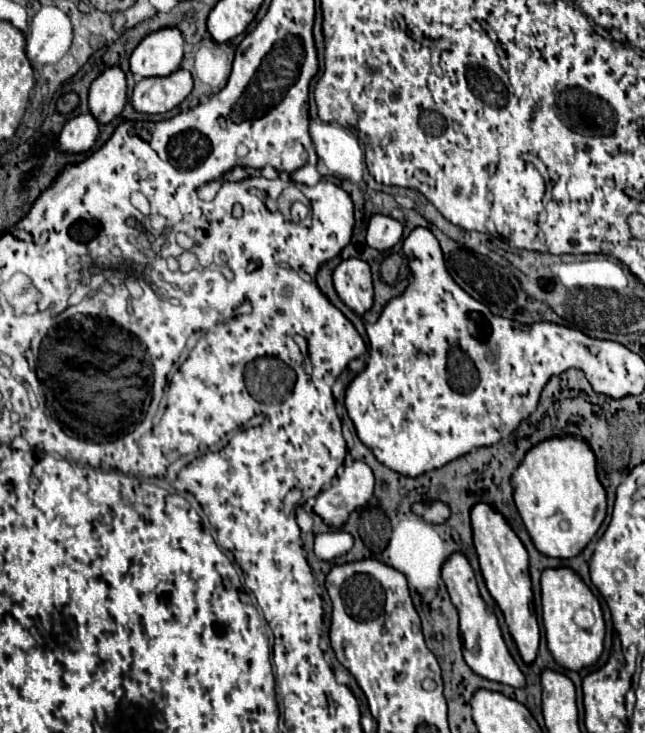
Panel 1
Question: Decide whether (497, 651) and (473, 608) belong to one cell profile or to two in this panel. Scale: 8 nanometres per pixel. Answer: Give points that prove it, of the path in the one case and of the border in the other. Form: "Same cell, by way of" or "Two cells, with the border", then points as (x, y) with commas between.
Same cell, by way of (499, 650), (485, 630)

